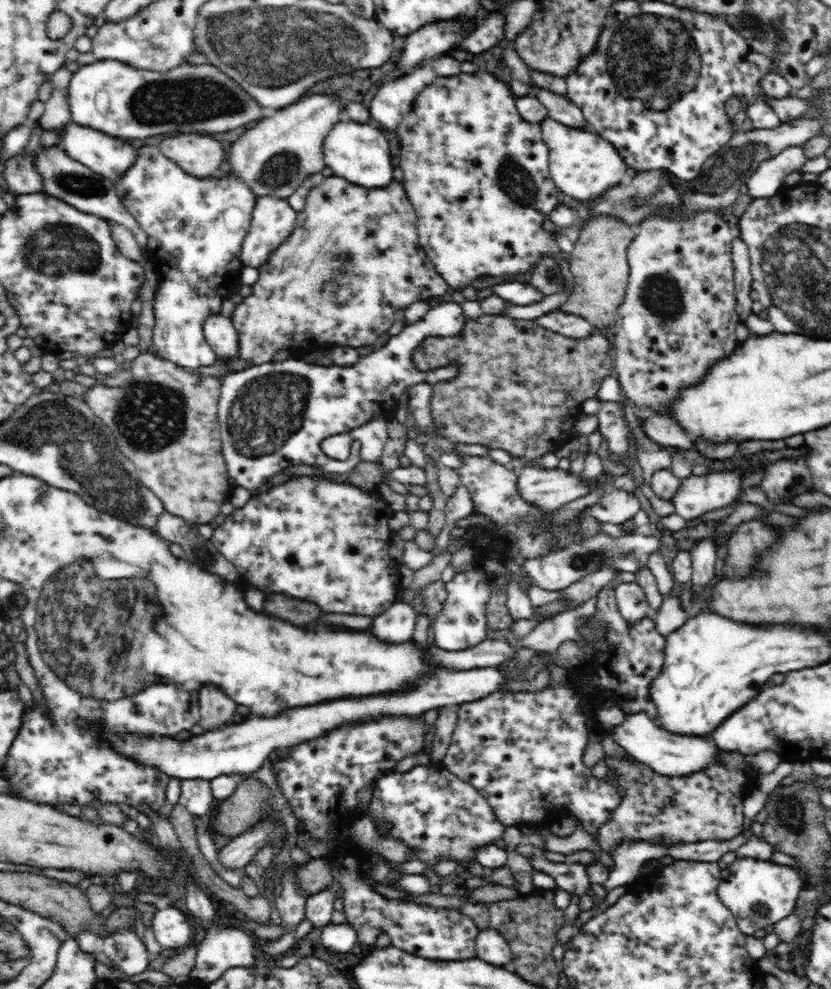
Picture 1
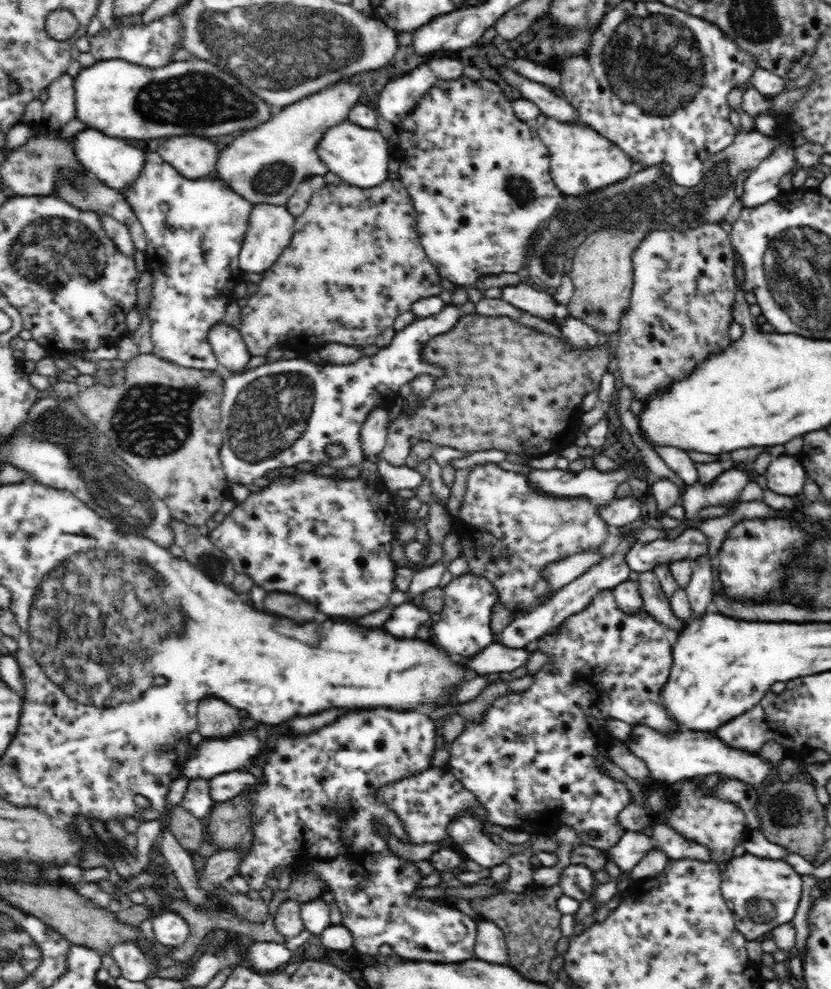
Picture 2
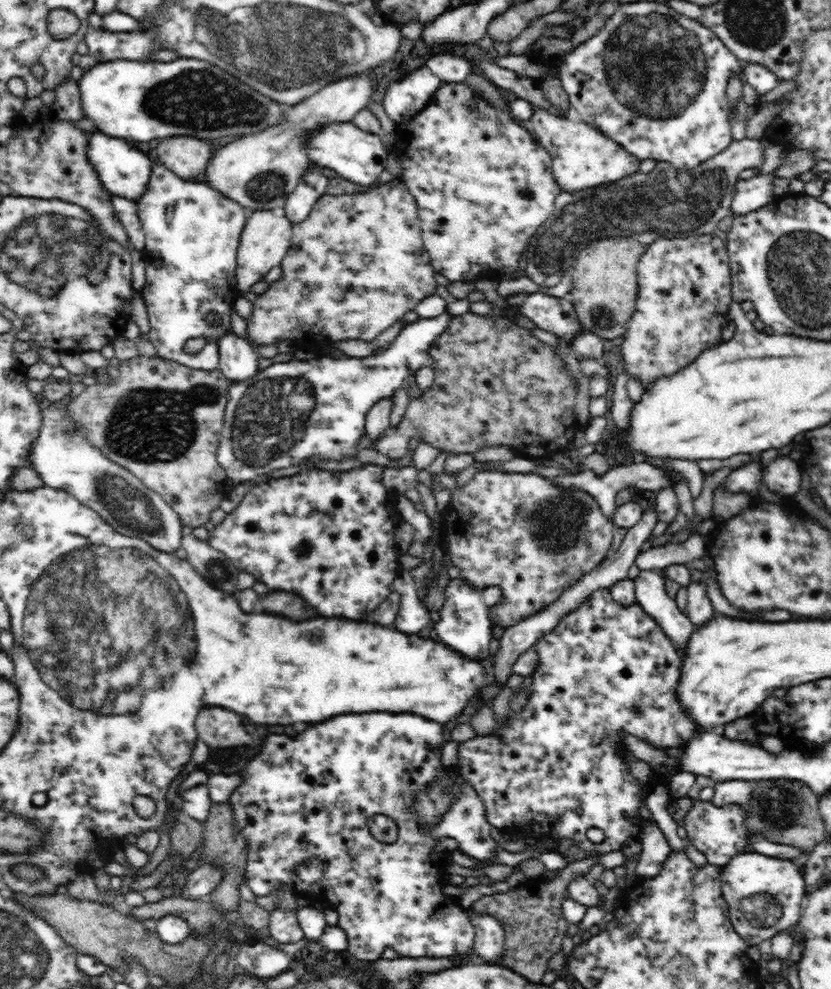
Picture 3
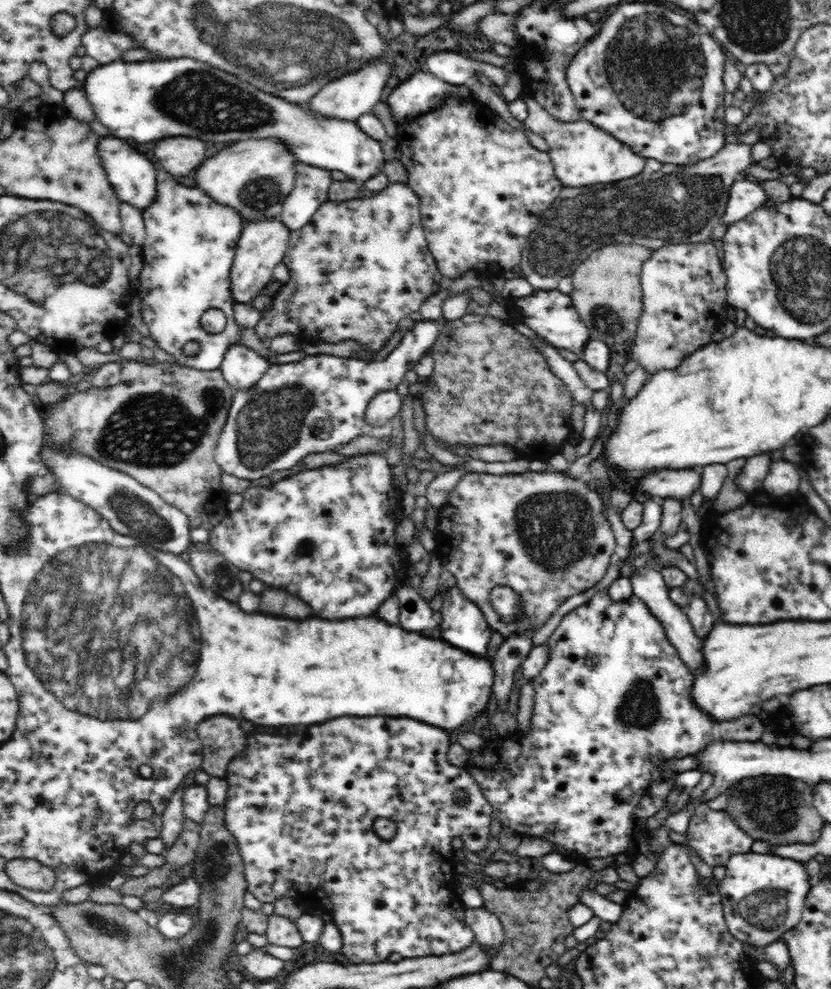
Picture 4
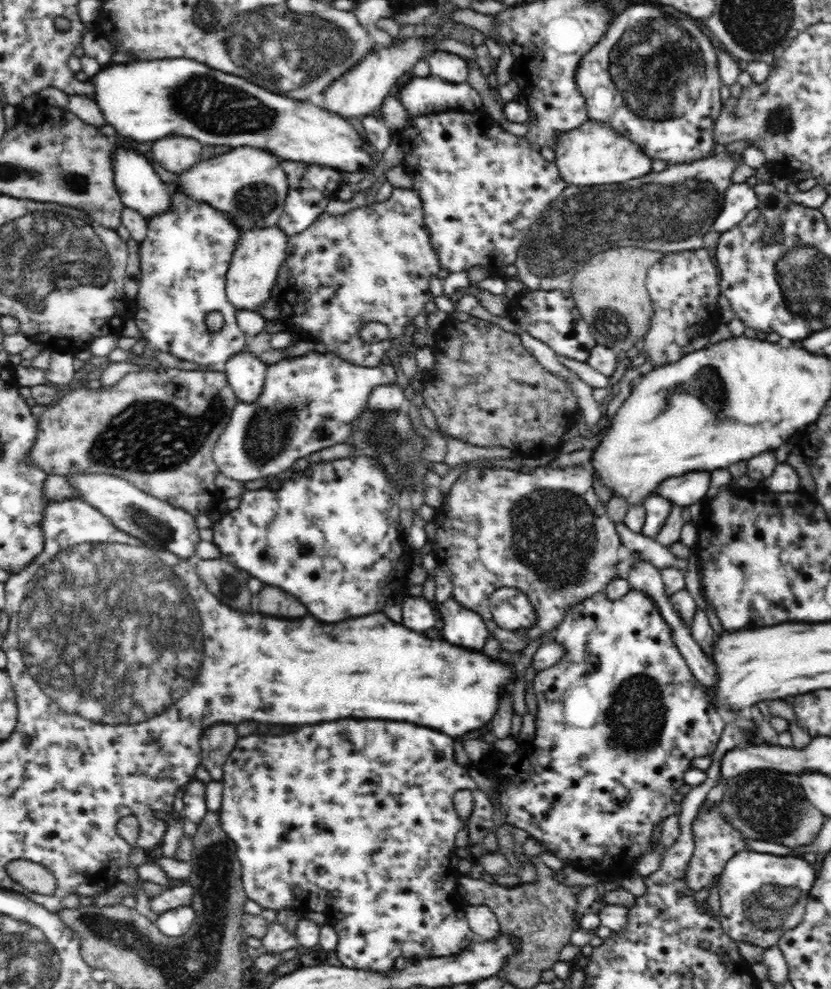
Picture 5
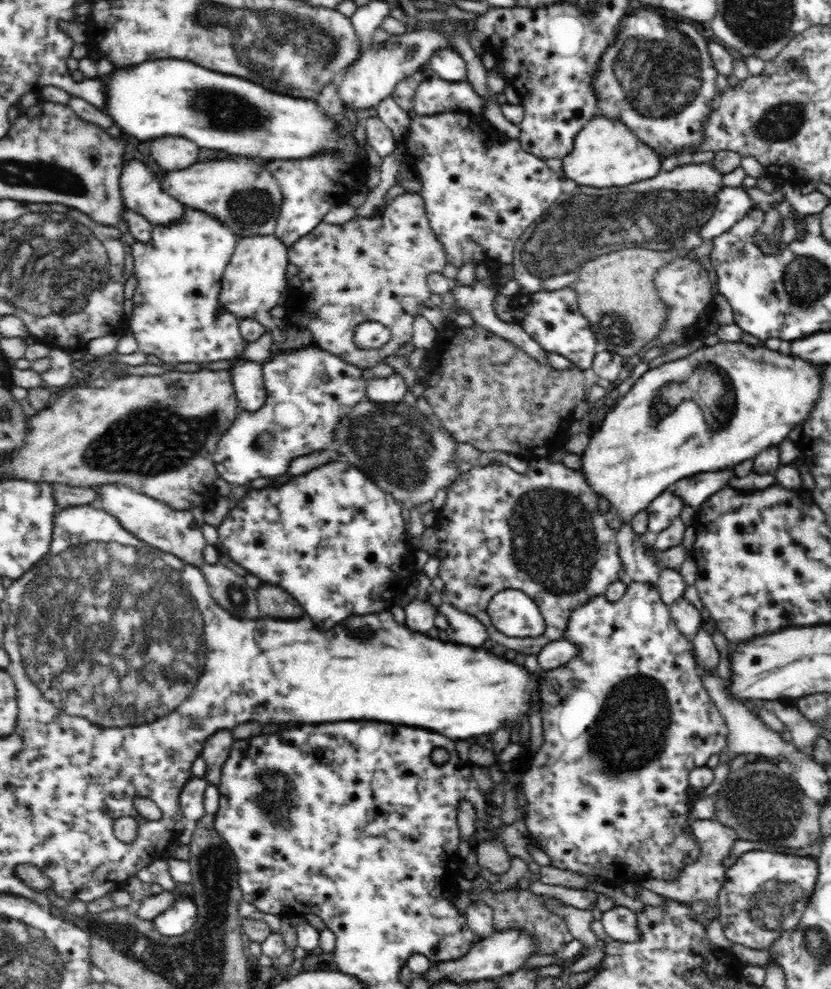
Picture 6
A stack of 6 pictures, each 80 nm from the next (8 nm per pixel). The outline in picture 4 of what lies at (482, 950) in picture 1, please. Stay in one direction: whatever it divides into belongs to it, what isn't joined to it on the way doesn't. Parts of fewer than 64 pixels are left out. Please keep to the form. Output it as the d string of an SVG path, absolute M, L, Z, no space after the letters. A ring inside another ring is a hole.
M484 907L465 908L465 921L475 934L475 941L482 945L490 955L500 950L505 939L500 919Z

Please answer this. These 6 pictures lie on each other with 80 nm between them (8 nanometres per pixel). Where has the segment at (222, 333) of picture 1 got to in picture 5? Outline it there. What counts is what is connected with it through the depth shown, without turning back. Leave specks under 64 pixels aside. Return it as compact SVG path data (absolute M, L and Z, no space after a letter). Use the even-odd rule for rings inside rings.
M244 350L225 362L224 372L237 401L253 404L263 394L267 364Z

